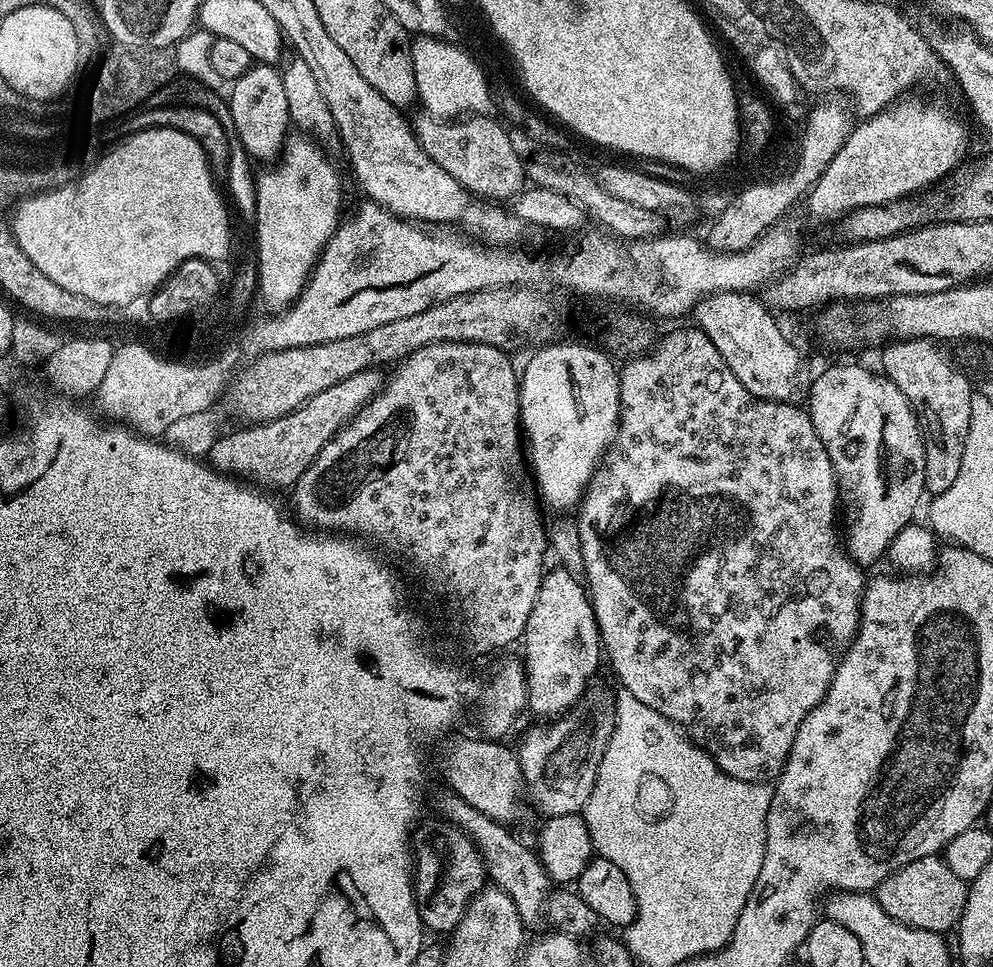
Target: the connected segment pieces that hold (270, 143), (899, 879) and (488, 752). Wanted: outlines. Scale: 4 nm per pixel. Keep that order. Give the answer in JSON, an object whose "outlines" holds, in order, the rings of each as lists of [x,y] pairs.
{"outlines":[[[[256,62],[246,70],[246,74],[231,81],[230,88],[232,93],[227,93],[226,99],[233,114],[237,138],[253,161],[275,161],[284,150],[284,141],[290,136],[283,75],[271,64]]],[[[939,855],[918,858],[894,870],[874,890],[876,901],[898,922],[906,926],[914,926],[918,930],[930,930],[948,934],[960,922],[960,916],[966,906],[968,884]]],[[[468,736],[444,738],[440,744],[440,768],[444,771],[447,787],[461,796],[474,810],[482,810],[498,823],[508,826],[520,816],[520,792],[525,791],[524,775],[520,769],[520,758],[504,745],[492,738],[471,740]]]]}

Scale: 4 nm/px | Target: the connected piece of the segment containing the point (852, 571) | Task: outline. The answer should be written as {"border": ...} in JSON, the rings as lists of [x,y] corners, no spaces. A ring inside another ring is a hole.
{"border":[[[691,326],[685,332],[672,332],[669,336],[664,336],[653,343],[650,350],[643,354],[636,354],[625,368],[619,369],[620,374],[620,422],[616,426],[616,438],[612,441],[611,448],[604,454],[604,459],[596,473],[592,475],[592,481],[582,493],[582,499],[578,505],[580,517],[575,517],[577,532],[580,535],[582,558],[585,560],[585,581],[588,595],[592,602],[592,609],[598,622],[600,631],[600,642],[603,655],[612,663],[612,668],[616,671],[616,676],[620,679],[619,687],[642,702],[645,706],[650,706],[656,710],[676,728],[680,730],[689,740],[691,740],[702,751],[708,752],[710,758],[726,774],[730,774],[739,780],[759,780],[765,779],[764,775],[773,768],[773,773],[779,774],[784,769],[784,763],[788,760],[790,750],[794,746],[794,738],[798,732],[798,726],[804,720],[806,714],[810,712],[822,700],[832,676],[836,673],[837,657],[832,657],[832,652],[820,641],[820,632],[825,632],[832,640],[851,641],[856,634],[856,627],[860,625],[860,600],[864,596],[864,585],[866,583],[865,569],[857,565],[856,561],[848,554],[847,547],[842,543],[842,536],[836,533],[838,528],[838,489],[836,486],[836,475],[832,469],[830,458],[826,454],[826,446],[822,446],[822,438],[814,430],[812,420],[808,417],[807,411],[803,407],[797,406],[792,402],[781,402],[779,400],[760,400],[734,378],[730,366],[718,354],[714,342],[699,327]]]}

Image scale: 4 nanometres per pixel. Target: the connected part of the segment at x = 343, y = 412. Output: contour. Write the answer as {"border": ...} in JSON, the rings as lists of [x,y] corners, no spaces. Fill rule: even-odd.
{"border":[[[367,368],[350,378],[342,378],[334,386],[314,394],[301,408],[296,408],[282,418],[274,418],[265,424],[240,426],[237,432],[225,431],[210,446],[207,459],[213,468],[229,476],[235,476],[252,486],[264,490],[291,489],[317,454],[348,423],[365,408],[382,387],[381,373]]]}

